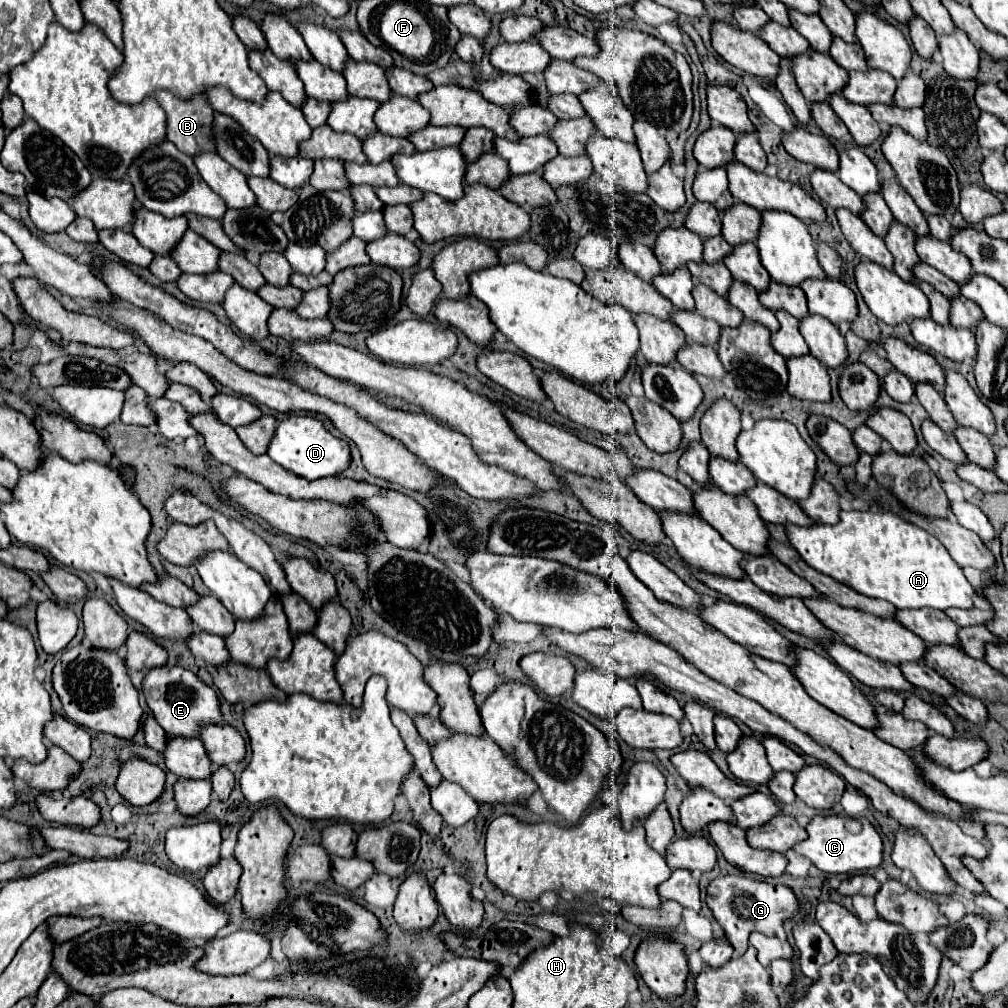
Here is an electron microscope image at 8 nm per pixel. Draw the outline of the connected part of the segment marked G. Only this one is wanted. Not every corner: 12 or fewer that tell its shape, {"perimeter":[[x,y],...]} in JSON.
{"perimeter":[[721,875],[705,901],[737,953],[793,917],[789,887]]}

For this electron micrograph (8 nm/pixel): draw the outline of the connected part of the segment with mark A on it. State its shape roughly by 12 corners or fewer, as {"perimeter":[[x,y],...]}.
{"perimeter":[[895,513],[785,523],[809,567],[897,609],[973,607],[943,543]]}

